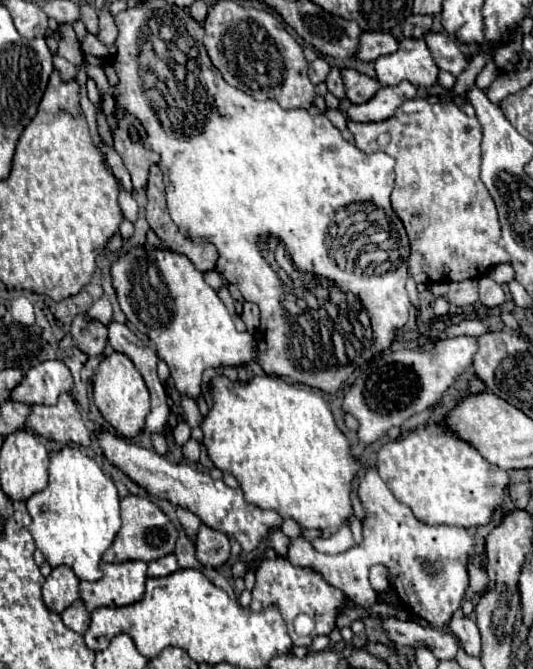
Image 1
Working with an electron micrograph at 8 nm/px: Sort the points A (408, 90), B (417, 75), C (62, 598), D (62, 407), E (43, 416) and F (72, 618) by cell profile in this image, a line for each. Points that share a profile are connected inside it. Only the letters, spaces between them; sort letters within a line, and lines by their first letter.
A
B
C
D E
F

